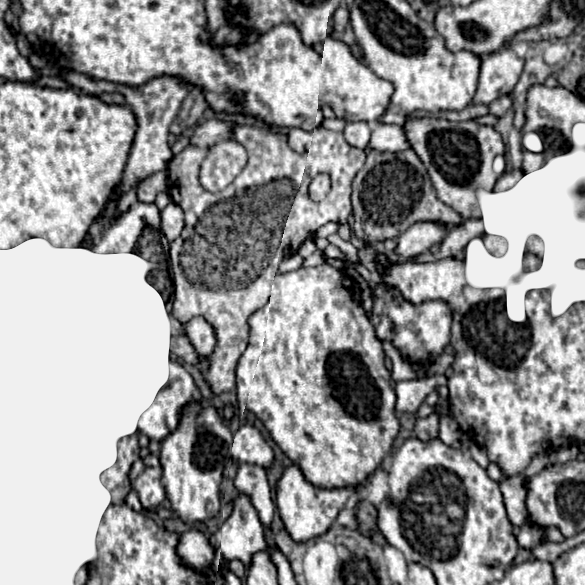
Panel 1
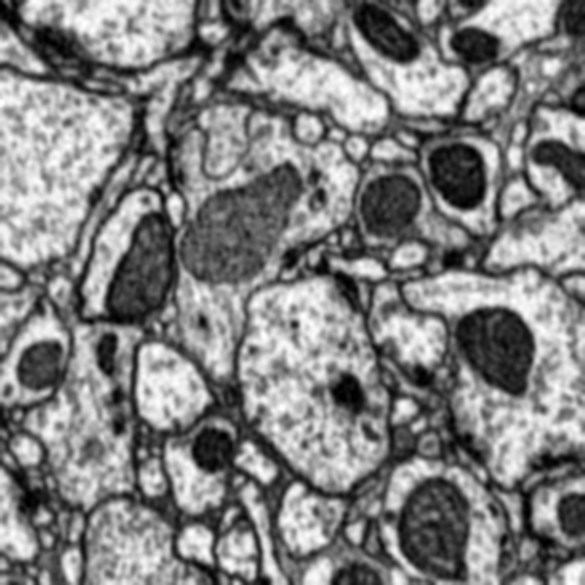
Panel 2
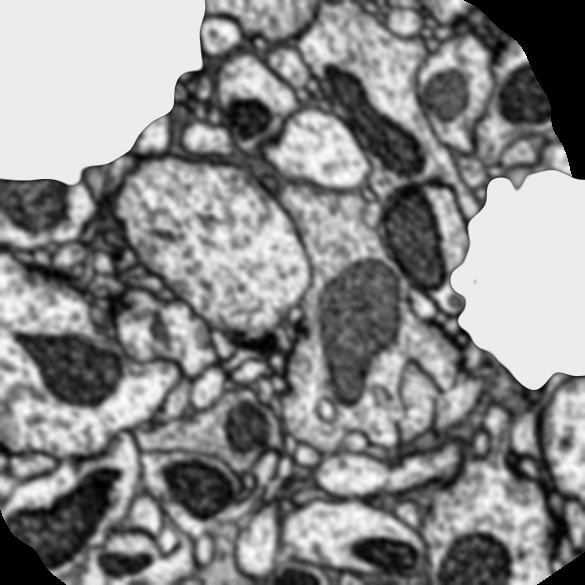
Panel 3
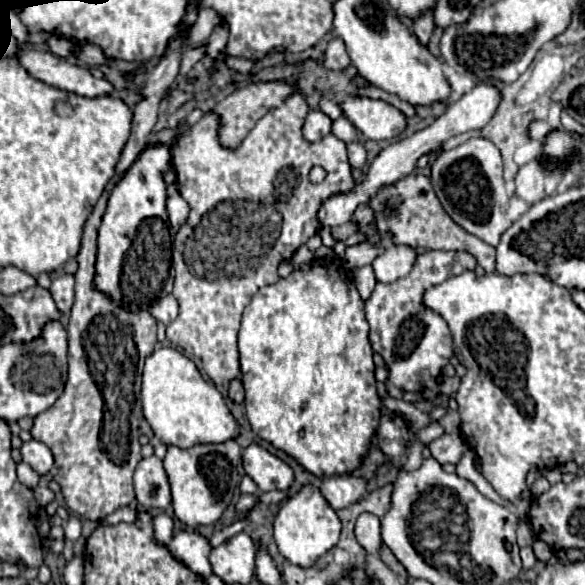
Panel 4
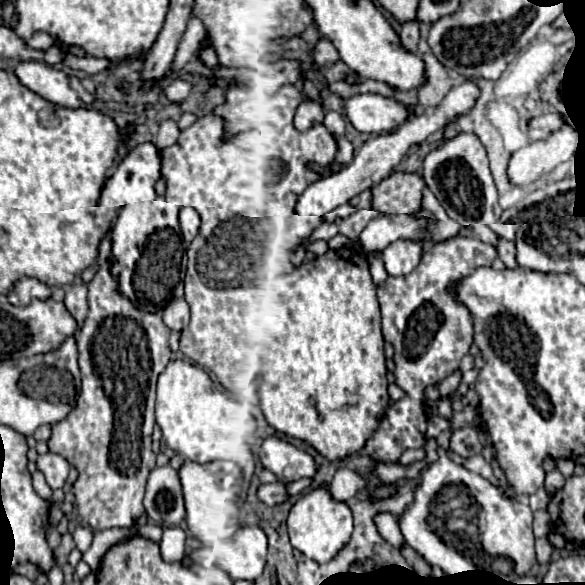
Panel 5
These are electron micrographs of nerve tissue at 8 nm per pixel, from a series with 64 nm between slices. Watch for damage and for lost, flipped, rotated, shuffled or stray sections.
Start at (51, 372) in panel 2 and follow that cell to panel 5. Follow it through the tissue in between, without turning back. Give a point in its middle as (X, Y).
(41, 391)

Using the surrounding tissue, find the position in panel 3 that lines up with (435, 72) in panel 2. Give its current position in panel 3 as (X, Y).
(312, 547)

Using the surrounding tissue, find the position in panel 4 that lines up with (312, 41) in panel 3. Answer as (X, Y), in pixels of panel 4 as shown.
(119, 489)

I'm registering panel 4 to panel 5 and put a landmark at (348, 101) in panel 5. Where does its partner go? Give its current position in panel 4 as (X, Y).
(360, 110)

